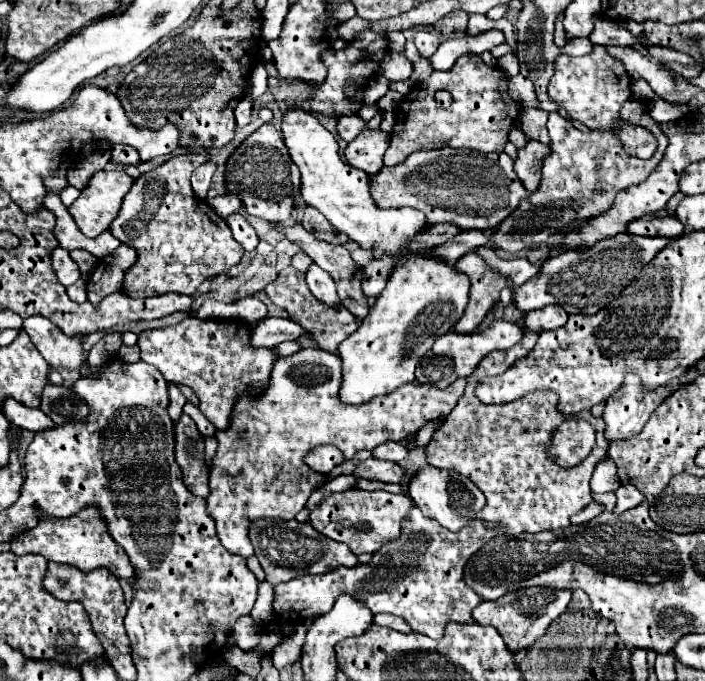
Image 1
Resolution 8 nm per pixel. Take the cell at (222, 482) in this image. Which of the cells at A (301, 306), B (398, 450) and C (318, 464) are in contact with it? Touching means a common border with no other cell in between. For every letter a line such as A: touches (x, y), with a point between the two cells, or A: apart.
A: touches (327, 350)
B: touches (388, 441)
C: touches (317, 446)

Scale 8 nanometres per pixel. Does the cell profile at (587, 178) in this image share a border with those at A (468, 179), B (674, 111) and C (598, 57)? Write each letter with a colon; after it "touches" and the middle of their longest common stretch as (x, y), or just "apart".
A: touches (510, 214)
B: touches (650, 115)
C: touches (621, 106)

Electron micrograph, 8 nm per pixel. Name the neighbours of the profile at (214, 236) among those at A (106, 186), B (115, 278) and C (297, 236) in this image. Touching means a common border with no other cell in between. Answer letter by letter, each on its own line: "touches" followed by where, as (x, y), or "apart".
A: touches (120, 205)
B: touches (133, 264)
C: apart

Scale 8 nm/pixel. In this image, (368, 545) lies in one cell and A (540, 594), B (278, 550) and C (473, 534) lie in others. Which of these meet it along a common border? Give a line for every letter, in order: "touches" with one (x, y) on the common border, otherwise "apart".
A: apart
B: touches (332, 538)
C: touches (399, 532)

